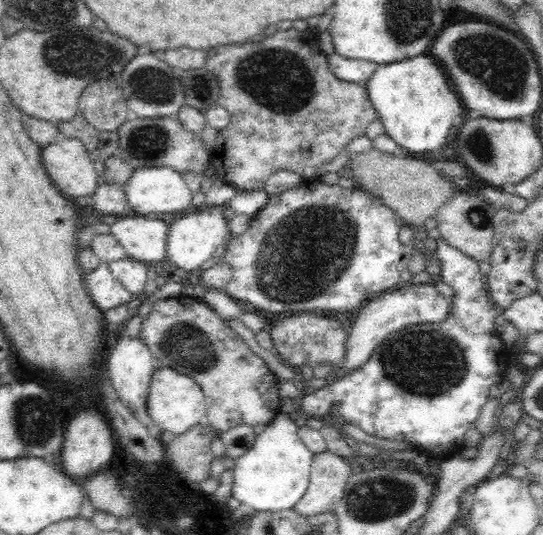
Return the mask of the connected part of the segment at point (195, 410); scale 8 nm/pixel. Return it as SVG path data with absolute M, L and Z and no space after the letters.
M171 367L154 370L145 404L148 415L161 431L171 432L174 435L184 434L192 426L201 424L200 420L208 409L202 388L193 379L179 374Z

